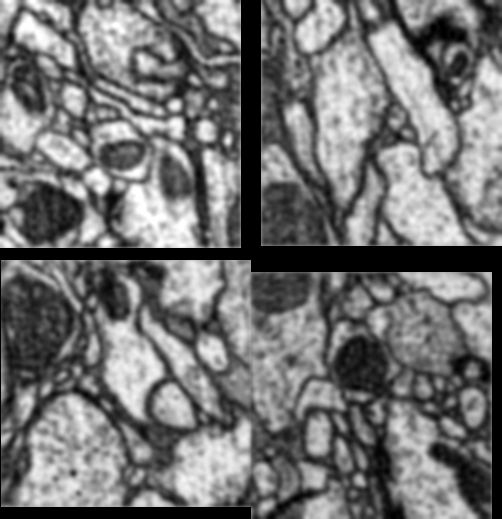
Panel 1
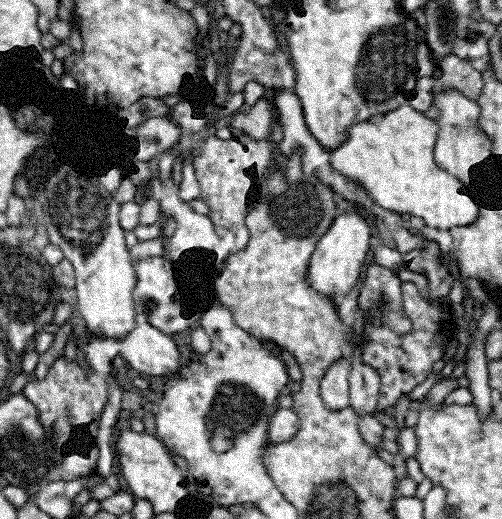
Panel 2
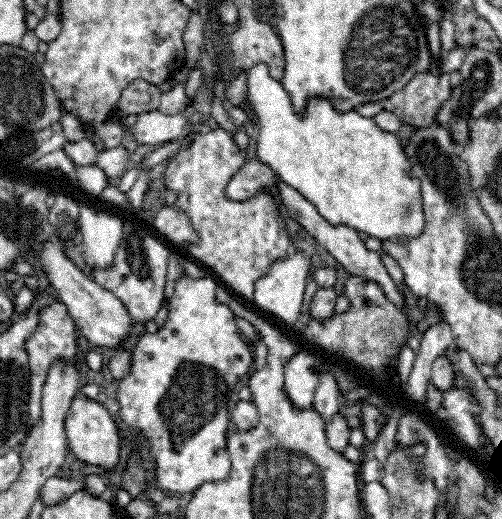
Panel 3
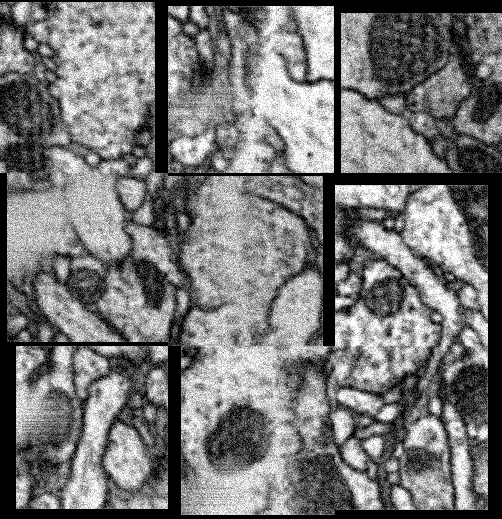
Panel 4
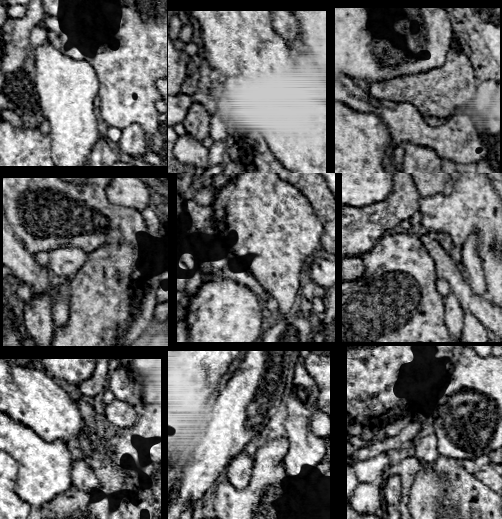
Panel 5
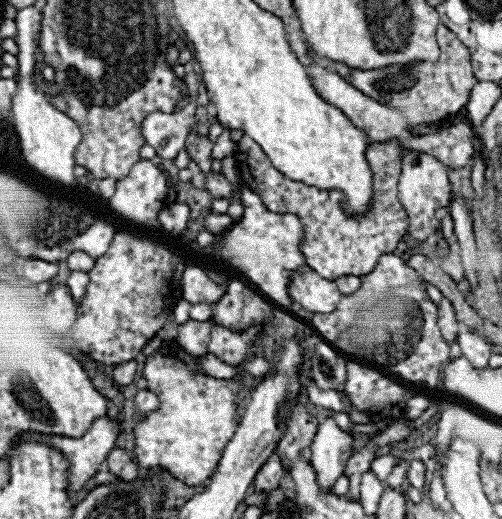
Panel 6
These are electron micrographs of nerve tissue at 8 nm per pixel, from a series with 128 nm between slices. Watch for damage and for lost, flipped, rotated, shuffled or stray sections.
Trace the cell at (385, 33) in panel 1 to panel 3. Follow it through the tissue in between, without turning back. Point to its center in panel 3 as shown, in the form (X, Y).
(456, 261)

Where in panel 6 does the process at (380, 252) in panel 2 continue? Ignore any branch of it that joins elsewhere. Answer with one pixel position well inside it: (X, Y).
(316, 295)

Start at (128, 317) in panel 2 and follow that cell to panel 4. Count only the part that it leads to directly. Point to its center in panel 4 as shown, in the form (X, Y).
(99, 218)

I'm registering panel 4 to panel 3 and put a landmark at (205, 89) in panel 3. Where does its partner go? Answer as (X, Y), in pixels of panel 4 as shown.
(227, 107)

